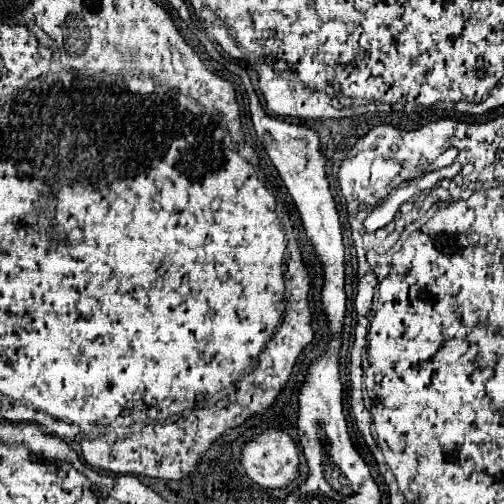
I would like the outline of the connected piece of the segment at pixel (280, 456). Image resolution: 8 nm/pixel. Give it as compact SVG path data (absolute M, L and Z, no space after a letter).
M265 428L263 432L257 432L241 450L241 466L245 468L247 476L263 488L285 488L297 478L297 464L297 444L279 428Z

